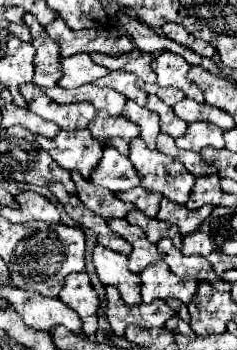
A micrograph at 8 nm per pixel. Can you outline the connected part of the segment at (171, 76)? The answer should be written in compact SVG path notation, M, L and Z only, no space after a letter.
M161 52L153 62L151 62L155 74L157 74L157 84L159 86L173 86L179 88L187 94L187 98L193 98L197 102L203 102L201 90L187 80L189 64L173 52Z

